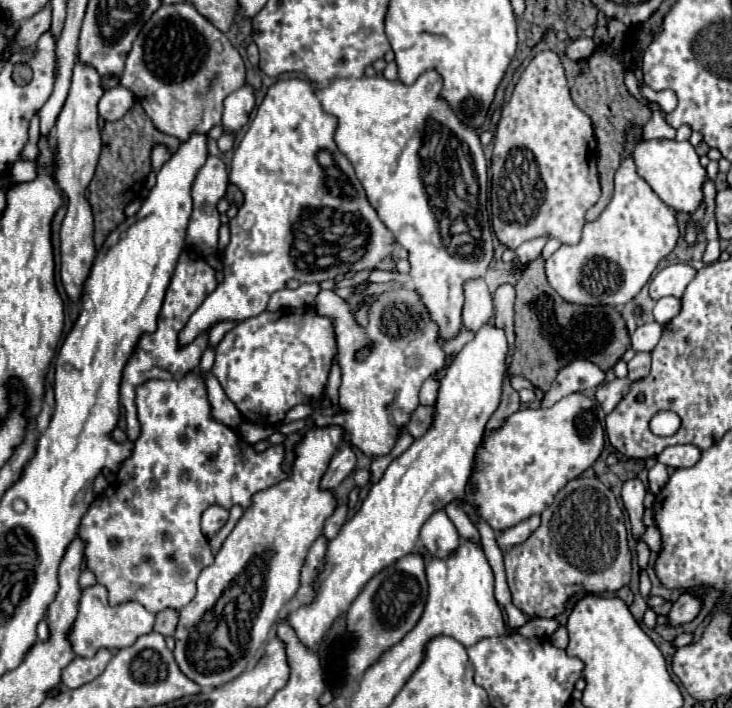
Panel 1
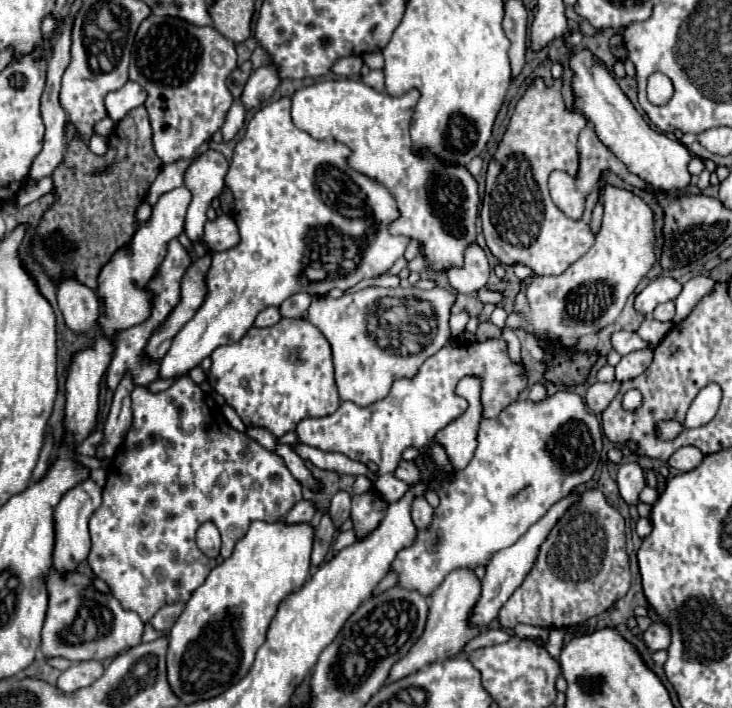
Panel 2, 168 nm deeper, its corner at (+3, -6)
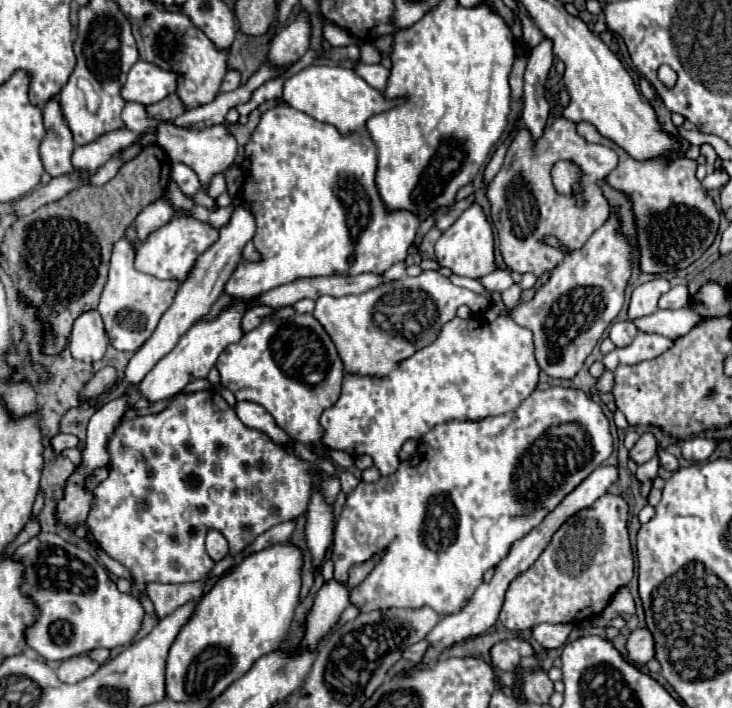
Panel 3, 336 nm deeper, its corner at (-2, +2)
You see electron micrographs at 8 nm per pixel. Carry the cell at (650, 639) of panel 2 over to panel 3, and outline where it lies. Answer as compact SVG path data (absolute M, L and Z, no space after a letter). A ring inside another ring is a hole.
M647 627L635 629L627 639L627 651L629 659L633 663L647 663L655 657L655 639L651 637L651 631Z

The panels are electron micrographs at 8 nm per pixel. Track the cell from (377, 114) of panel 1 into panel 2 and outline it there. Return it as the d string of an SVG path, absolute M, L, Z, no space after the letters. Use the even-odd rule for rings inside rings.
M326 79L316 81L308 87L298 89L290 101L292 101L292 121L298 129L310 133L312 137L328 139L328 133L348 145L352 149L350 165L382 183L398 201L398 209L402 217L390 225L390 233L394 235L406 235L410 239L422 241L424 255L430 261L434 269L448 269L450 265L462 265L462 253L470 241L476 241L476 217L478 217L478 189L476 179L468 173L466 167L448 167L446 163L438 161L430 155L414 155L412 153L412 141L410 141L410 119L414 113L414 107L418 103L420 93L416 89L408 91L406 95L392 97L388 93L378 93L364 85L360 79Z

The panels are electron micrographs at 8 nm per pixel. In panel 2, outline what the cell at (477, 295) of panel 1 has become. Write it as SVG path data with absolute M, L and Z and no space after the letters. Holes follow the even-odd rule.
M470 243L464 251L464 265L448 267L446 277L458 293L476 293L478 289L486 287L486 281L490 277L490 265L484 249L478 243Z

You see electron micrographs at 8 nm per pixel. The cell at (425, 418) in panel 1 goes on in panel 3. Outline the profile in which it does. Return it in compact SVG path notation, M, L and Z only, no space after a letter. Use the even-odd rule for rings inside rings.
M497 269L485 275L481 283L485 285L487 291L491 291L495 299L493 305L483 315L471 317L467 321L455 317L443 327L439 337L429 347L405 359L389 377L369 379L369 377L345 375L339 401L333 407L325 409L321 415L323 445L327 445L329 449L347 451L351 457L359 457L361 453L371 455L381 475L391 475L395 473L395 469L399 469L401 463L399 451L407 439L419 441L419 437L423 437L429 429L451 419L459 419L459 421L483 419L483 417L493 417L513 411L525 397L529 397L537 389L539 365L535 361L533 335L529 329L513 323L509 309L501 301L501 291L513 285L509 271Z

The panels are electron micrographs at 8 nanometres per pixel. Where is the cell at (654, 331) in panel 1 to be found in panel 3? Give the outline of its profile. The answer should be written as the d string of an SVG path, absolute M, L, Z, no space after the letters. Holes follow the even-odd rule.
M617 321L613 323L609 337L617 347L627 347L635 339L635 333L637 333L637 327L633 325L633 321Z

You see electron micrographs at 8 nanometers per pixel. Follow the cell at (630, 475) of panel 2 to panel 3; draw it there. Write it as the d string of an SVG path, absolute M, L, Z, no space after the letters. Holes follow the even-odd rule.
M643 433L639 437L639 441L635 443L635 447L629 451L629 457L637 463L637 465L643 465L647 463L649 459L655 457L655 451L657 451L657 445L655 445L655 437L651 433Z

